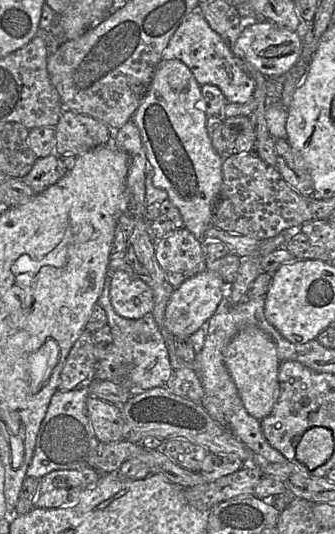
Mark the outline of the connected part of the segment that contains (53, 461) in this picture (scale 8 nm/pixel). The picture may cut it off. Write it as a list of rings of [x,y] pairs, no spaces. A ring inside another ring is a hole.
[[[87,385],[54,393],[38,431],[34,454],[26,472],[28,477],[41,479],[55,470],[89,467],[88,460],[100,444],[87,414],[86,402],[89,396]]]

